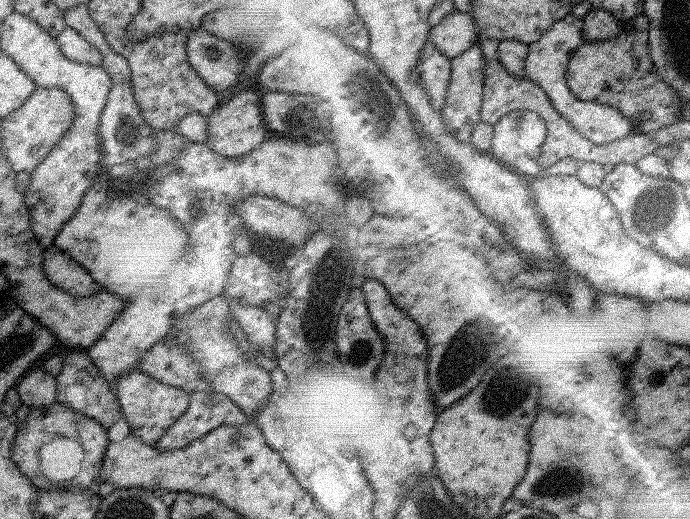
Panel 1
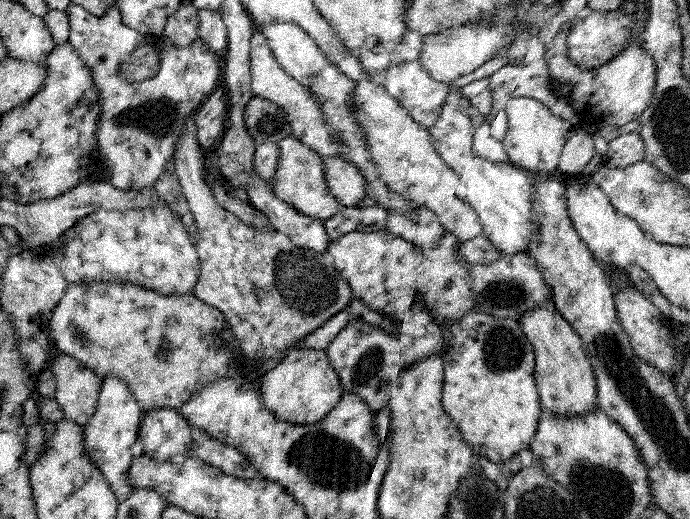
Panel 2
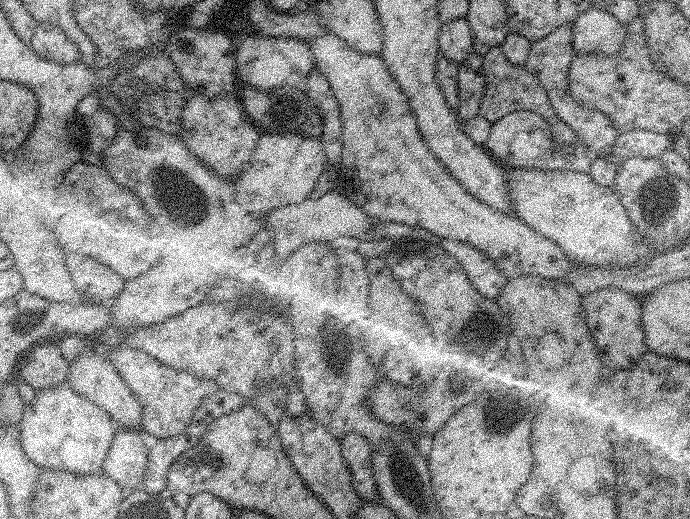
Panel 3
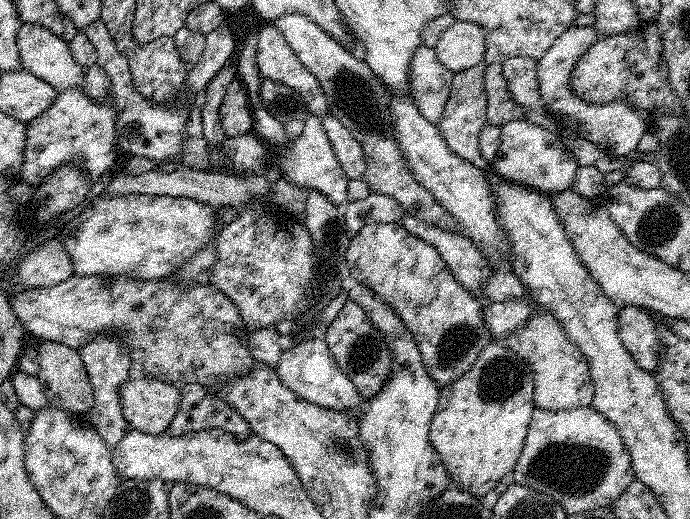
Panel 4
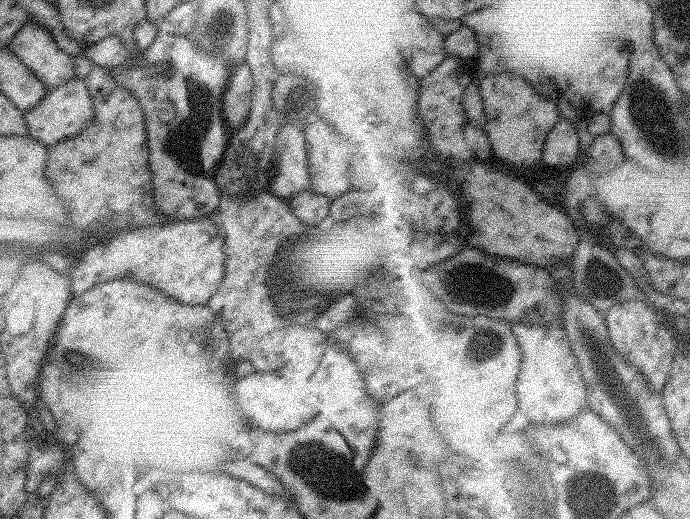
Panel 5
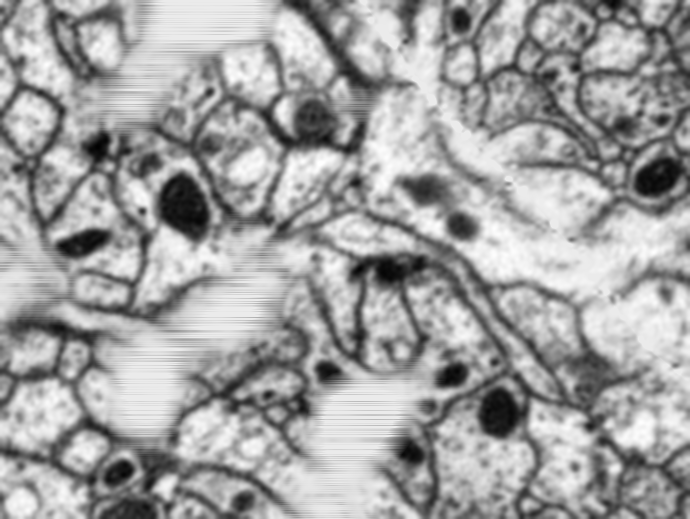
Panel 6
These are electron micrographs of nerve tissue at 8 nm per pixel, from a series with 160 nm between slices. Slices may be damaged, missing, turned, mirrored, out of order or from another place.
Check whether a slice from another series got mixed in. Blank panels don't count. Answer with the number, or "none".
none

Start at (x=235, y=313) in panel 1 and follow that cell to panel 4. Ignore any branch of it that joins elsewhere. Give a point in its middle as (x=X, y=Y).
(x=263, y=343)

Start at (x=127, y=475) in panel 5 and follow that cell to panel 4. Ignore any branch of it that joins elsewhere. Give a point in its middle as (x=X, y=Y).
(x=105, y=359)

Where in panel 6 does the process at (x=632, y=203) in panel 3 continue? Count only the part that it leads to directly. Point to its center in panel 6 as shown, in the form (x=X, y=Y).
(x=656, y=177)

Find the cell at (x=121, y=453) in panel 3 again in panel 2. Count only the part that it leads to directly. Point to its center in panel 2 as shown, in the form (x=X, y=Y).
(x=256, y=510)

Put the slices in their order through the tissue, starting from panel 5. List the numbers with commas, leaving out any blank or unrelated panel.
5, 2, 4, 1, 3, 6

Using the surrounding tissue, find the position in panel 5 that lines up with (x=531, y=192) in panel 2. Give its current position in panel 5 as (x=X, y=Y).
(x=515, y=190)

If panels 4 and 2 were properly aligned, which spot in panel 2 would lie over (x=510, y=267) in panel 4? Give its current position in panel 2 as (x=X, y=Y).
(x=513, y=235)

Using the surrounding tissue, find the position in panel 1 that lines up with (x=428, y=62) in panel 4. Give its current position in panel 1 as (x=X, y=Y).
(x=423, y=45)

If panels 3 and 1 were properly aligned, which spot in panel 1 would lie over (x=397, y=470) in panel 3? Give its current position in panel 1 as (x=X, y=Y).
(x=400, y=470)

